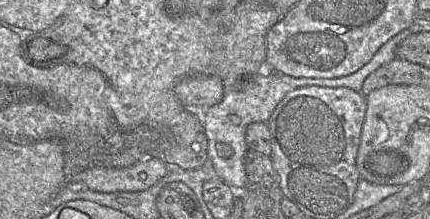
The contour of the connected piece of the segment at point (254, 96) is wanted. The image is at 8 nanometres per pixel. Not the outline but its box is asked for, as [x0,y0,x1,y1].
[201,28,411,191]

